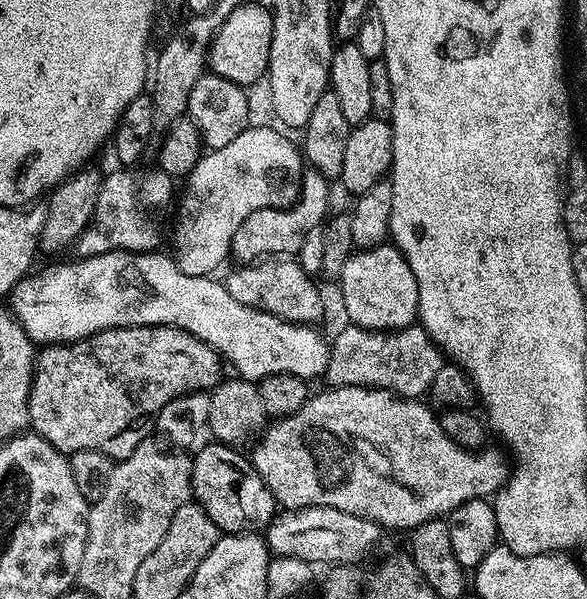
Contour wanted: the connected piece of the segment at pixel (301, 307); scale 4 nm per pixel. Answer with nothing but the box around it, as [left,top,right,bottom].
[223,258,325,325]

